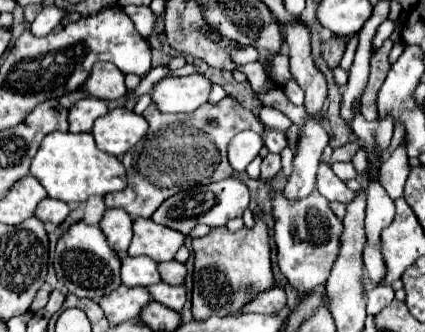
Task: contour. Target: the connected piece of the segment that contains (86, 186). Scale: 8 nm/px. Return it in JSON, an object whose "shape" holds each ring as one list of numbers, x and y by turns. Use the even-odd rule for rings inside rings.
{"shape":[[72,132,48,134,32,160,30,174,46,188,50,198,64,200,68,204,84,202,90,196,104,196,110,192,118,192,128,186,126,168,122,166,122,160,98,150,92,134,72,134]]}

